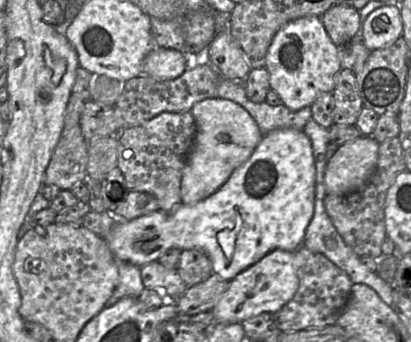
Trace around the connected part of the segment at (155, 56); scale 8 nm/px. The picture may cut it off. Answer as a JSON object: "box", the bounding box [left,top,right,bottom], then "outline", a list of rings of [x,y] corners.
{"box":[143,47,187,80],"outline":[[[155,47],[145,58],[143,72],[159,80],[172,80],[187,70],[185,55],[175,49]]]}

